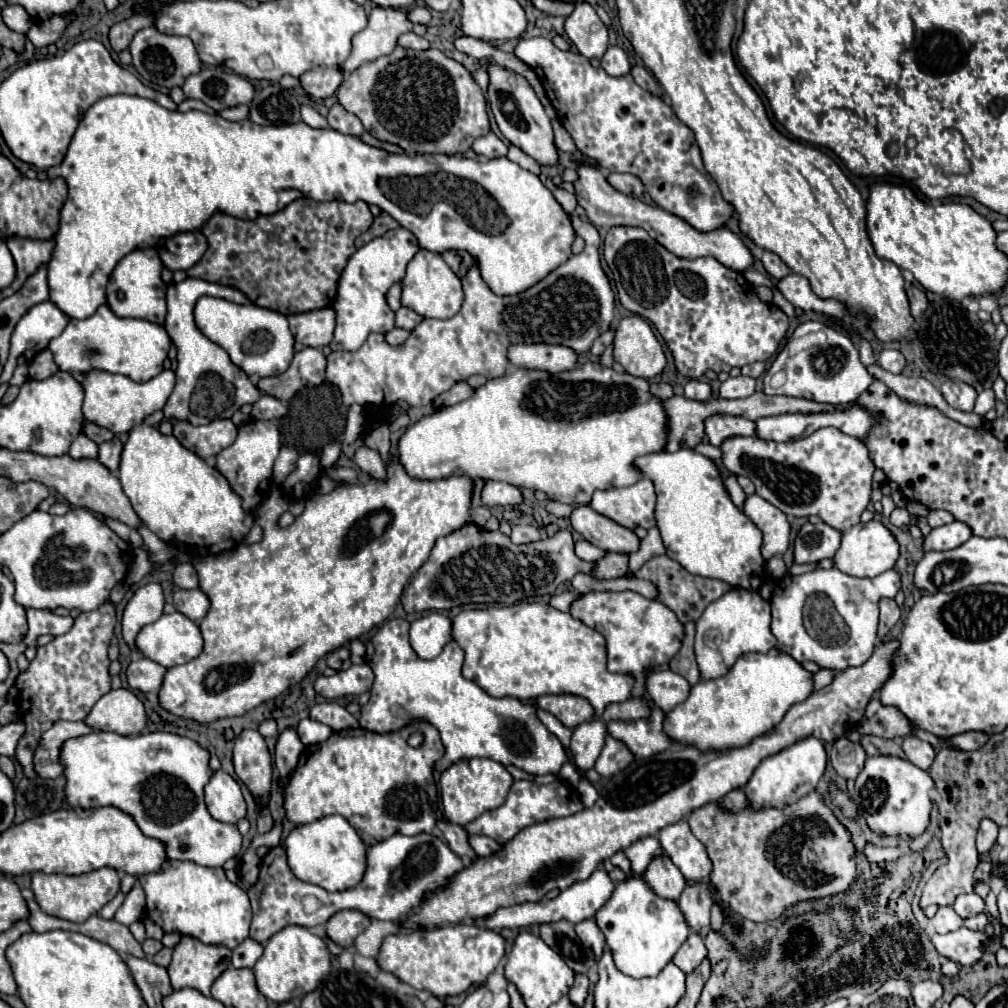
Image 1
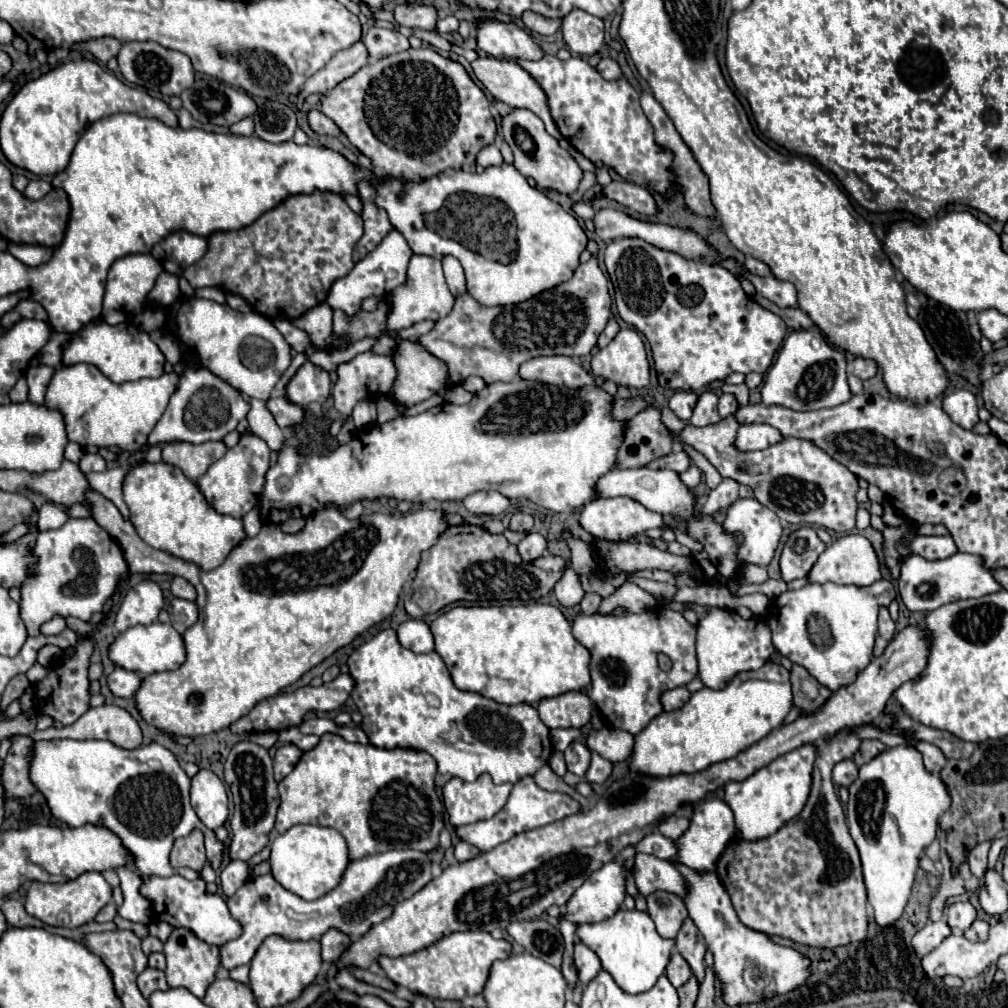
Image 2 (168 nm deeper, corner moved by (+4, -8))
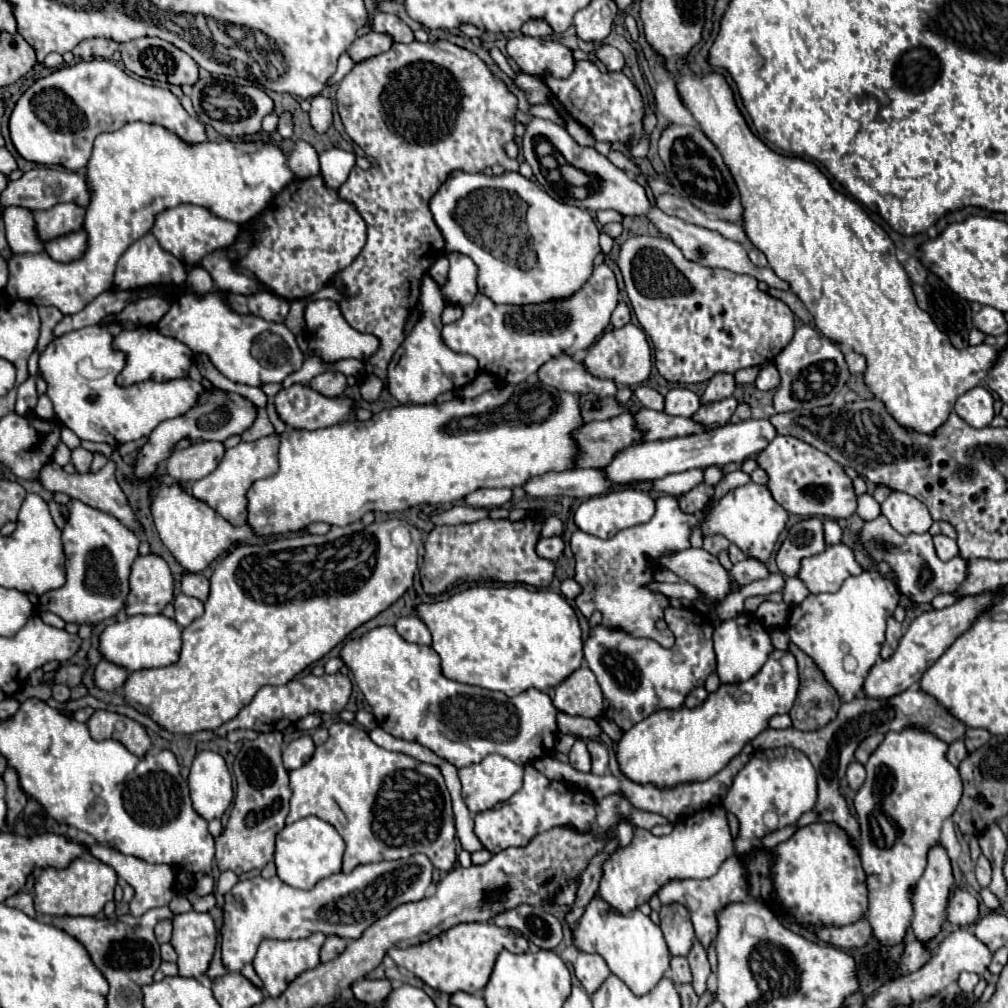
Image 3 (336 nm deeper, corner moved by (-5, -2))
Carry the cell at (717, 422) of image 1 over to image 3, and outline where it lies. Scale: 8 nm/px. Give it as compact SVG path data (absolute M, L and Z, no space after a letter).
M715 374L709 380L709 384L701 396L701 402L703 402L703 406L707 406L711 402L721 402L723 398L729 398L733 394L733 390L735 390L735 380L731 374Z

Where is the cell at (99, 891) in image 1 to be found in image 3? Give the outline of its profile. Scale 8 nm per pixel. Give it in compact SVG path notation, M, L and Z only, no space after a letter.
M77 858L71 866L57 870L45 868L35 882L35 910L49 916L97 916L103 912L105 902L113 900L117 874L111 866Z

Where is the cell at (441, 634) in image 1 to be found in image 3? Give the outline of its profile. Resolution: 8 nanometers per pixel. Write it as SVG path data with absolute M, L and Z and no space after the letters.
M403 616L395 624L397 632L401 634L403 640L415 642L415 644L431 644L431 632L425 626L425 622L417 616Z

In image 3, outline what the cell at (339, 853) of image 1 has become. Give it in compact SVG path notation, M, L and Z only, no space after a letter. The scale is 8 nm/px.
M307 816L303 820L297 820L297 822L285 826L277 834L277 840L275 840L277 876L293 888L309 890L321 878L341 872L343 854L345 854L345 840L341 838L341 834L325 820L321 820L317 816Z

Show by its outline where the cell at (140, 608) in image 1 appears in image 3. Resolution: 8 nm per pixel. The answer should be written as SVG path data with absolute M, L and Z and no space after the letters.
M139 556L131 568L129 596L125 614L161 614L173 600L173 576L167 562L159 556Z

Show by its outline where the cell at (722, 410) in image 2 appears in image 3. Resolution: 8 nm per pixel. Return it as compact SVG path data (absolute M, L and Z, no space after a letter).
M731 396L731 398L725 398L721 402L717 402L717 404L701 406L699 412L693 418L697 418L699 422L705 422L707 426L709 424L721 424L723 426L731 418L735 408L737 408L737 400Z

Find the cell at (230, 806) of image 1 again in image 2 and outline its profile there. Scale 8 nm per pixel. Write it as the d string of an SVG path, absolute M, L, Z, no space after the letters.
M200 768L192 778L190 802L200 822L210 830L222 826L228 818L226 788L212 770Z

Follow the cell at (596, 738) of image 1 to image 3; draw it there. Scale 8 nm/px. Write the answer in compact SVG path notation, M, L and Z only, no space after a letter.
M577 738L571 752L569 752L569 762L575 770L581 770L581 772L591 772L591 754L587 750L587 744Z

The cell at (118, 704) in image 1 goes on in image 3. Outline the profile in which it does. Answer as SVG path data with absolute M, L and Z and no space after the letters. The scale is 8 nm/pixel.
M95 710L87 722L87 728L91 736L97 740L117 738L129 752L137 756L145 754L151 746L151 740L145 728L125 714L117 714L109 710Z

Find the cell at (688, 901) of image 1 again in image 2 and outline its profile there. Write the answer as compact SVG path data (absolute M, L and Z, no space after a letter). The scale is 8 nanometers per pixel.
M690 918L684 920L684 924L676 936L676 950L684 956L684 960L692 968L692 976L696 976L698 984L702 984L706 944L704 944L704 938L700 936L700 930L696 928L696 924Z

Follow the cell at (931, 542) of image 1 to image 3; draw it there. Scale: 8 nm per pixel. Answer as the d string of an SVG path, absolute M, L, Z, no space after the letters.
M937 534L933 536L933 542L935 542L935 550L937 550L937 556L941 560L949 560L953 556L959 554L959 546L955 540L951 540L949 536L943 536L943 534Z

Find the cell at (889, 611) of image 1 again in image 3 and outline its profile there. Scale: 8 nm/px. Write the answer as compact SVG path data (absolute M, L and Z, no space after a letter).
M891 616L891 618L887 620L887 640L885 640L883 648L881 648L881 658L883 658L883 660L889 658L889 656L895 652L899 640L901 640L901 636L903 636L901 630L903 630L901 624Z

